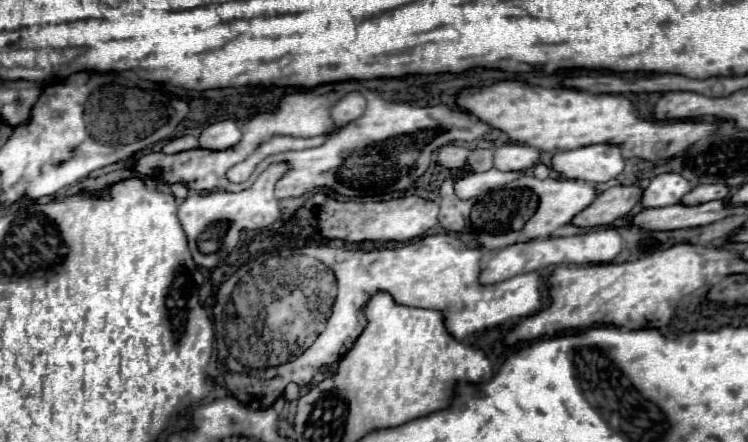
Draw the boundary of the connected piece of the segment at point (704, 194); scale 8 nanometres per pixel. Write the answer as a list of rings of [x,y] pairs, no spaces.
[[[700,184],[692,188],[686,196],[682,196],[680,204],[684,206],[698,206],[710,200],[722,200],[728,194],[728,188],[724,184]]]

